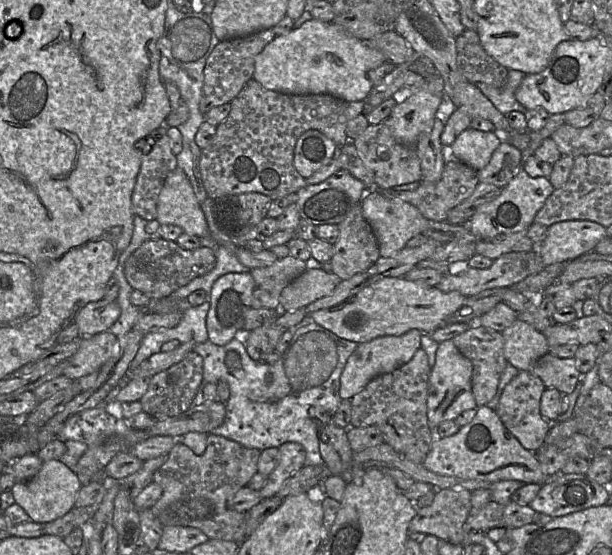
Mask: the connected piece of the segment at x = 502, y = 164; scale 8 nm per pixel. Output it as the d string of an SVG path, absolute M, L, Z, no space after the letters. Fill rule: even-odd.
M503 139L490 162L478 171L478 179L502 189L516 176L520 167L521 151Z

